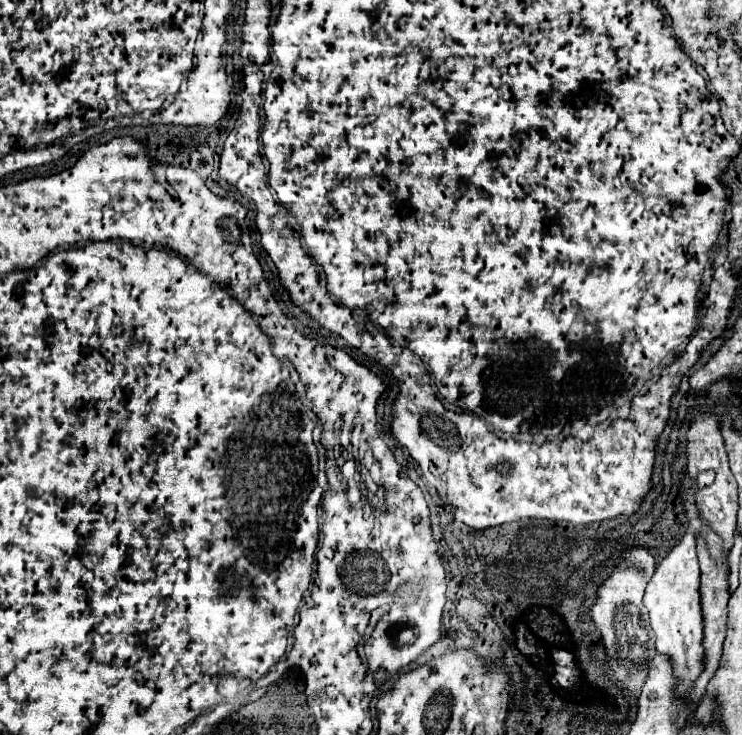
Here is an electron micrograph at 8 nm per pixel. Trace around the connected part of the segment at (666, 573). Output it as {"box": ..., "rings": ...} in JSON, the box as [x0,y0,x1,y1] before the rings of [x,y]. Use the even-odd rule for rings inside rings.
{"box":[643,533,703,693],"rings":[[[683,533],[681,539],[667,551],[667,555],[657,565],[647,589],[643,603],[649,611],[651,627],[657,635],[657,651],[665,653],[675,663],[675,677],[679,679],[677,691],[685,693],[687,687],[701,673],[703,659],[703,617],[699,605],[699,563],[697,563],[697,545],[691,533]]]}

